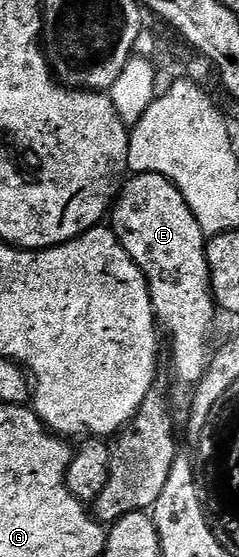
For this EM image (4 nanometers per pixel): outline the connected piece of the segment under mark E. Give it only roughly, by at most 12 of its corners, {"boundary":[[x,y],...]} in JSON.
{"boundary":[[133,174],[110,226],[148,278],[172,367],[198,384],[218,306],[180,190]]}

